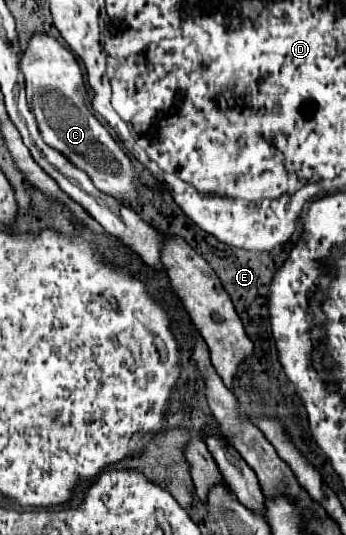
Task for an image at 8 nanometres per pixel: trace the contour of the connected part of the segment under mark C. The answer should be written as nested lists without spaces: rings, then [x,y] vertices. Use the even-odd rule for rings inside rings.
[[[35,32],[31,34],[27,50],[21,54],[19,70],[25,78],[27,104],[35,114],[45,144],[59,150],[71,164],[83,170],[101,192],[121,202],[137,200],[139,194],[133,186],[133,180],[137,178],[135,168],[129,156],[107,132],[107,128],[89,110],[83,74],[75,56],[67,48],[63,48],[53,36],[45,32]],[[101,148],[103,154],[97,154],[101,152]]]

